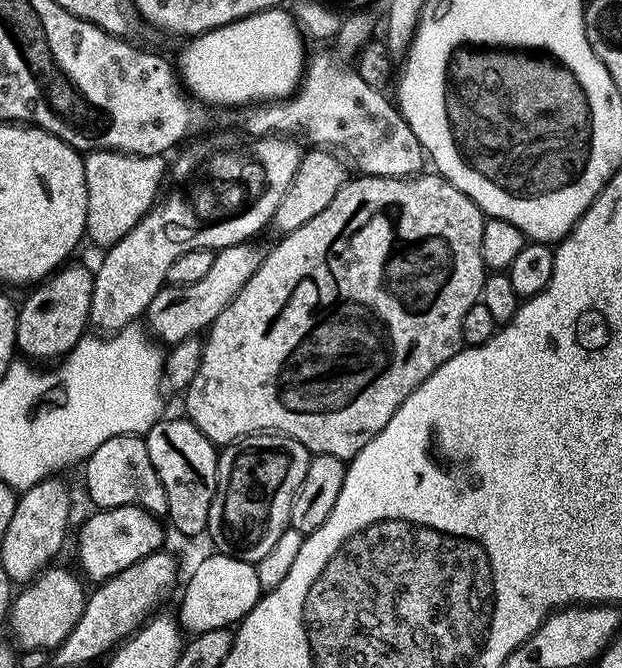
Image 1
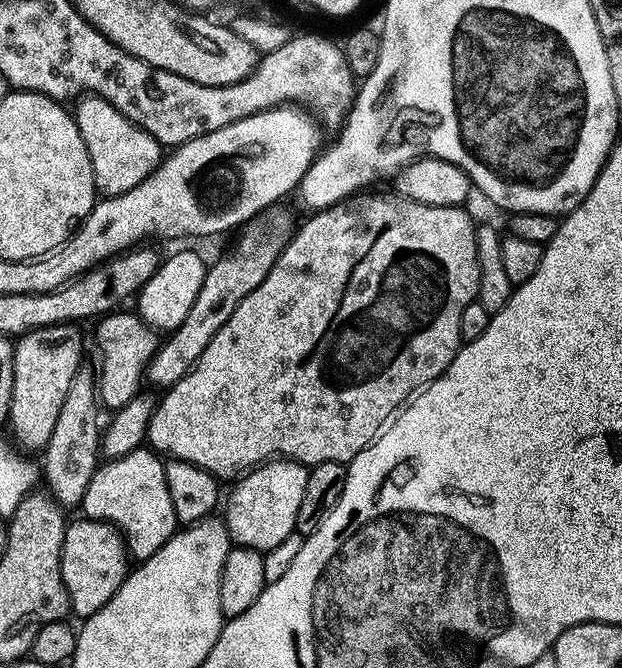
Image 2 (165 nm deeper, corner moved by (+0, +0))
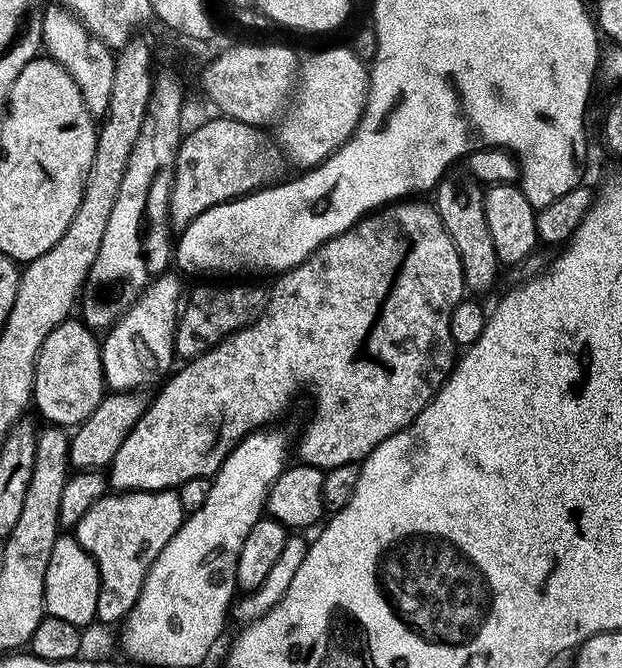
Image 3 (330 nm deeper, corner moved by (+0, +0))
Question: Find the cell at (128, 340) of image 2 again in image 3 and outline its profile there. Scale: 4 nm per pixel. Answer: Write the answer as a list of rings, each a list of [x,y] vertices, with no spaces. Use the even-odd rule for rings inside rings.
[[[80,318],[64,320],[42,342],[42,350],[36,359],[36,373],[32,387],[32,404],[48,419],[47,423],[72,430],[86,422],[101,399],[101,341],[97,333]]]

